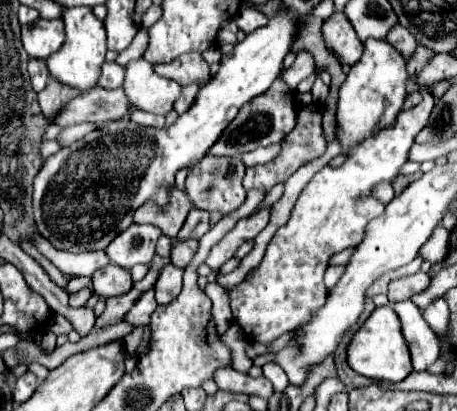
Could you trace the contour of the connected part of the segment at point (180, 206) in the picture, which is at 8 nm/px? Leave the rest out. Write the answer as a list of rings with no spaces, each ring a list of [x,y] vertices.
[[[171,185],[169,187],[169,205],[157,205],[155,201],[147,201],[145,205],[141,205],[141,209],[137,209],[137,213],[133,215],[133,221],[157,225],[163,231],[163,235],[177,237],[191,207],[193,205],[191,205],[187,193],[177,189],[177,185]]]

